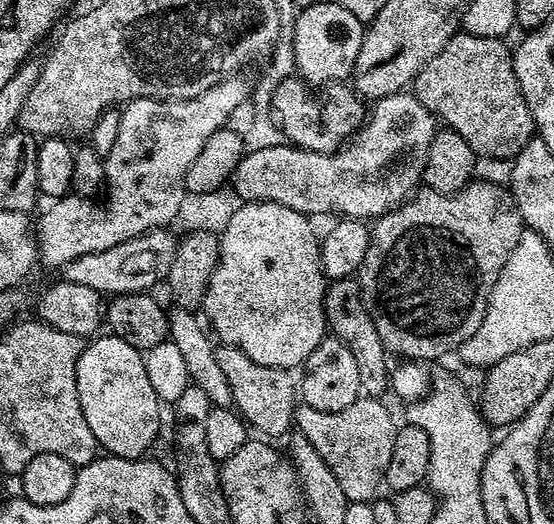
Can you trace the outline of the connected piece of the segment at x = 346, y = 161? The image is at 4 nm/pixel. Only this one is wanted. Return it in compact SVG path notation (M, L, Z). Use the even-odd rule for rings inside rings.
M402 91L391 94L378 100L376 104L368 110L365 118L365 124L345 142L341 148L333 153L320 153L319 151L311 151L310 149L300 149L298 145L292 143L282 143L280 145L262 145L253 147L242 157L241 162L237 164L237 169L231 178L231 189L241 196L242 202L247 201L274 201L283 207L291 207L291 211L299 211L306 215L314 215L313 213L337 213L341 217L356 217L358 219L376 219L381 217L390 209L396 209L402 201L406 200L422 184L425 176L425 164L427 163L427 151L431 147L431 139L437 134L439 122L433 116L431 111L427 111L427 107L423 107L423 103L419 103L419 99L414 97L412 92Z

